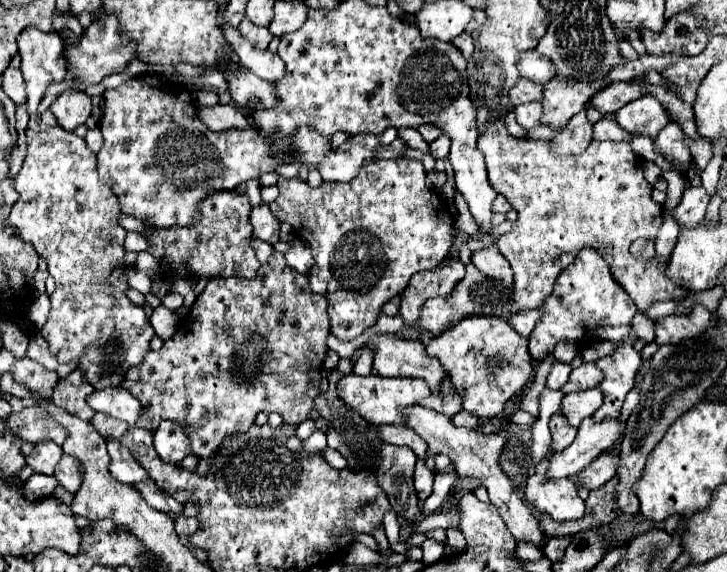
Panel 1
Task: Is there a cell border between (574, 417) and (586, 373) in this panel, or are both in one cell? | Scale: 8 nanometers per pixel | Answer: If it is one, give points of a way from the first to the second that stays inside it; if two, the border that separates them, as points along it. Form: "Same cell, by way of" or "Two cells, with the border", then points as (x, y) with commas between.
Two cells, with the border (564, 394), (570, 394), (571, 392), (576, 392), (579, 390), (588, 390), (599, 387)

